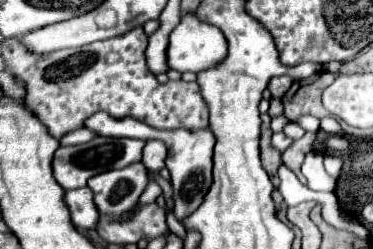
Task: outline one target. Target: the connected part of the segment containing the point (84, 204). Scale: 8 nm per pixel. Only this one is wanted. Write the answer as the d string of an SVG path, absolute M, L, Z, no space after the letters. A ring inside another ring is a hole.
M89 187L73 189L65 193L65 203L71 211L71 221L79 229L95 229L99 221L97 205L93 201L93 193Z

